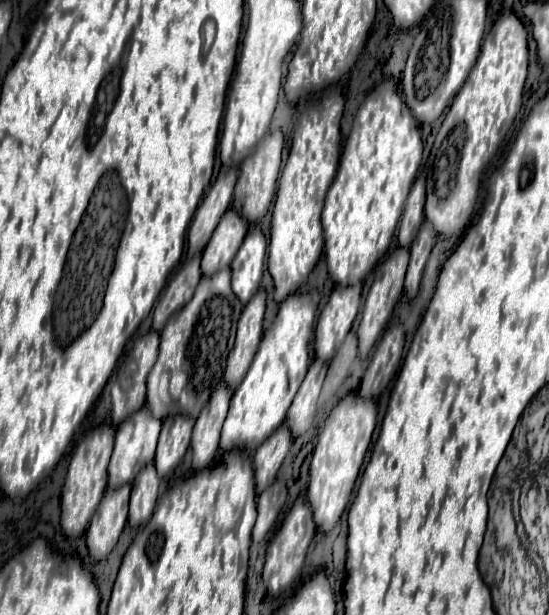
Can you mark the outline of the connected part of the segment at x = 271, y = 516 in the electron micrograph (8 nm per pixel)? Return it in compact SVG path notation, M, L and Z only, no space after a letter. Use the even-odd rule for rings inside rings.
M275 479L269 489L257 497L257 521L253 527L253 543L259 543L275 525L281 509L287 501L287 487Z

